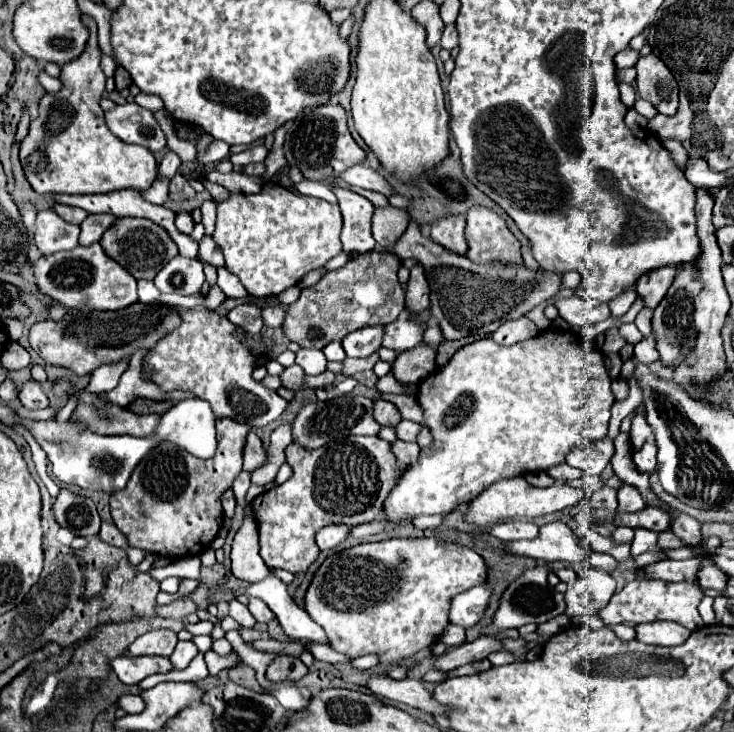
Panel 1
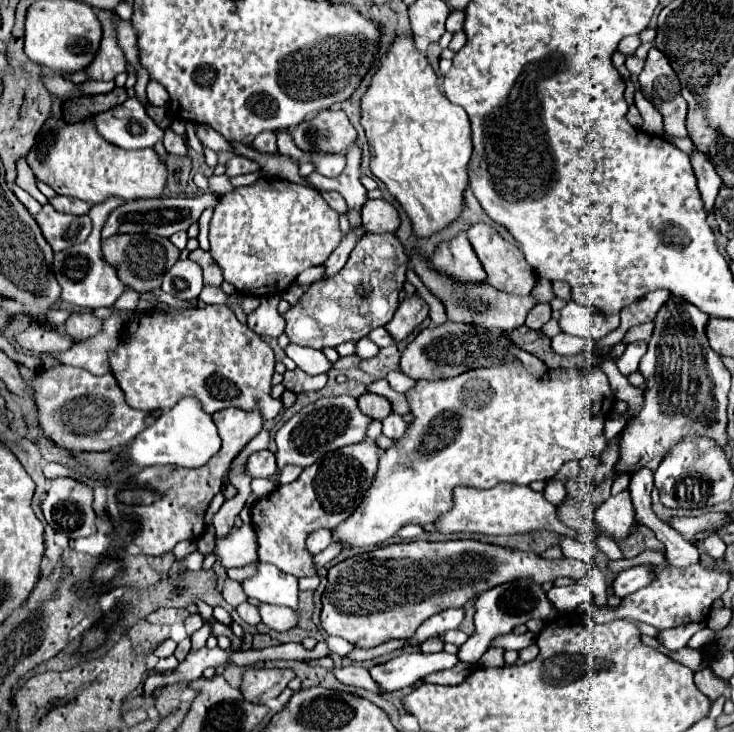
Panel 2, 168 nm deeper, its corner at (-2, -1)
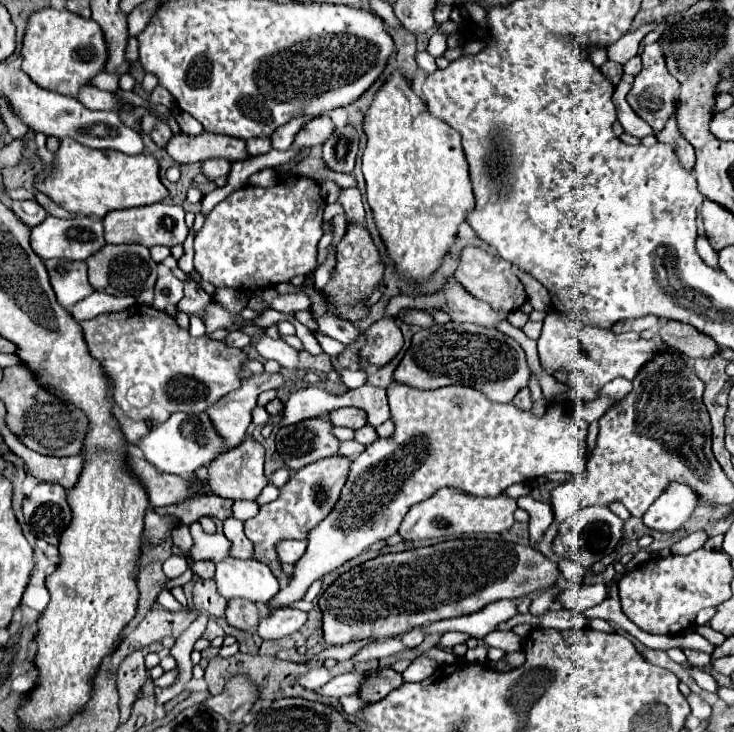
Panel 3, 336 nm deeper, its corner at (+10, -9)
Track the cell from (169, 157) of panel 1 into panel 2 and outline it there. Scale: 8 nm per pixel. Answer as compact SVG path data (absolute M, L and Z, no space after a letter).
M170 128L166 130L166 136L164 136L164 148L168 154L174 154L174 156L186 156L188 154L188 148L186 148L182 136L174 134Z

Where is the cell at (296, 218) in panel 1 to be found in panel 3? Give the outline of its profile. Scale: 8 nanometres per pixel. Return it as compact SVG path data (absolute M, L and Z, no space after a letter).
M300 176L286 186L244 186L236 190L206 216L194 240L194 268L216 288L228 286L242 292L252 286L272 288L292 276L314 272L316 246L322 234L322 198L320 184L308 176Z

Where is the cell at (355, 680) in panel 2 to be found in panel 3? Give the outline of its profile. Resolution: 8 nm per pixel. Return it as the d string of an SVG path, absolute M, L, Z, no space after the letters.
M310 668L308 672L296 676L296 682L308 690L314 690L314 688L324 686L330 678L332 678L332 674L326 668Z

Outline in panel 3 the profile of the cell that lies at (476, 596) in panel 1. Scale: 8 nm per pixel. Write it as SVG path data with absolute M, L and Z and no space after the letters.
M413 628L409 632L406 632L406 634L401 637L401 640L406 647L416 648L416 646L424 640L424 634L420 632L420 628Z

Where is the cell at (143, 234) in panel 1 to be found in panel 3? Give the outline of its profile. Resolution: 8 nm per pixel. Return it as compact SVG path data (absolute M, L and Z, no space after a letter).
M106 244L100 252L86 260L88 266L88 282L96 292L104 292L110 296L134 296L138 298L144 290L152 288L158 278L158 264L150 258L148 248L140 244L122 244L112 246Z

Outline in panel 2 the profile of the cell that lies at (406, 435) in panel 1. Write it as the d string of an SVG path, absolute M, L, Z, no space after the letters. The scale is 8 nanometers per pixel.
M390 414L388 418L382 420L382 434L388 436L388 438L392 438L392 440L404 438L406 430L408 430L408 424L398 414Z

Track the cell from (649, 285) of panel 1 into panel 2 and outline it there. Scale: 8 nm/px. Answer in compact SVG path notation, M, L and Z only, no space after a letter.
M652 290L648 292L644 298L640 298L640 302L632 302L632 306L626 306L620 312L620 326L618 330L614 330L605 337L596 342L596 348L606 346L614 346L623 340L628 328L636 326L636 324L644 324L644 322L652 322L656 312L660 310L660 306L668 300L668 290Z

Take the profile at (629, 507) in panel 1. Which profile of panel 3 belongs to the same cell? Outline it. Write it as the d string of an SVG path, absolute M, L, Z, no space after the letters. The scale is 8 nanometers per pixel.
M586 506L584 510L578 510L576 514L572 514L570 518L566 518L560 524L558 536L552 542L552 550L556 556L568 558L568 560L576 562L578 566L590 566L590 564L594 564L614 552L616 544L622 538L622 524L624 522L616 514L612 514L608 508Z

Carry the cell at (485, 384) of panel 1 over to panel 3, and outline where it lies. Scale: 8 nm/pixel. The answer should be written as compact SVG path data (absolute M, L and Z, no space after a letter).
M398 382L390 384L388 400L396 426L394 434L390 438L378 438L352 460L340 500L336 502L332 514L308 532L308 548L294 564L288 586L284 586L272 602L266 602L268 612L302 600L312 582L340 568L344 562L364 552L370 544L396 534L408 508L430 498L438 488L450 486L474 496L498 496L516 482L528 482L548 472L582 474L586 470L588 424L574 418L572 410L564 404L550 404L544 416L534 416L532 412L518 410L514 404L490 402L474 388L446 386L436 390L416 390Z

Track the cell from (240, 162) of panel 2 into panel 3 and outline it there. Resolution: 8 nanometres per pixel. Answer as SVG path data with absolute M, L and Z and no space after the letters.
M208 158L208 162L202 162L202 174L208 180L216 180L218 176L224 176L230 172L230 162L224 158Z

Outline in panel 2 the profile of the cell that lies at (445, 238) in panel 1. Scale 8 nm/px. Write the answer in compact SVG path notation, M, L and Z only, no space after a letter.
M458 234L450 242L440 242L432 256L432 266L460 282L484 282L486 274L476 258L466 234Z

